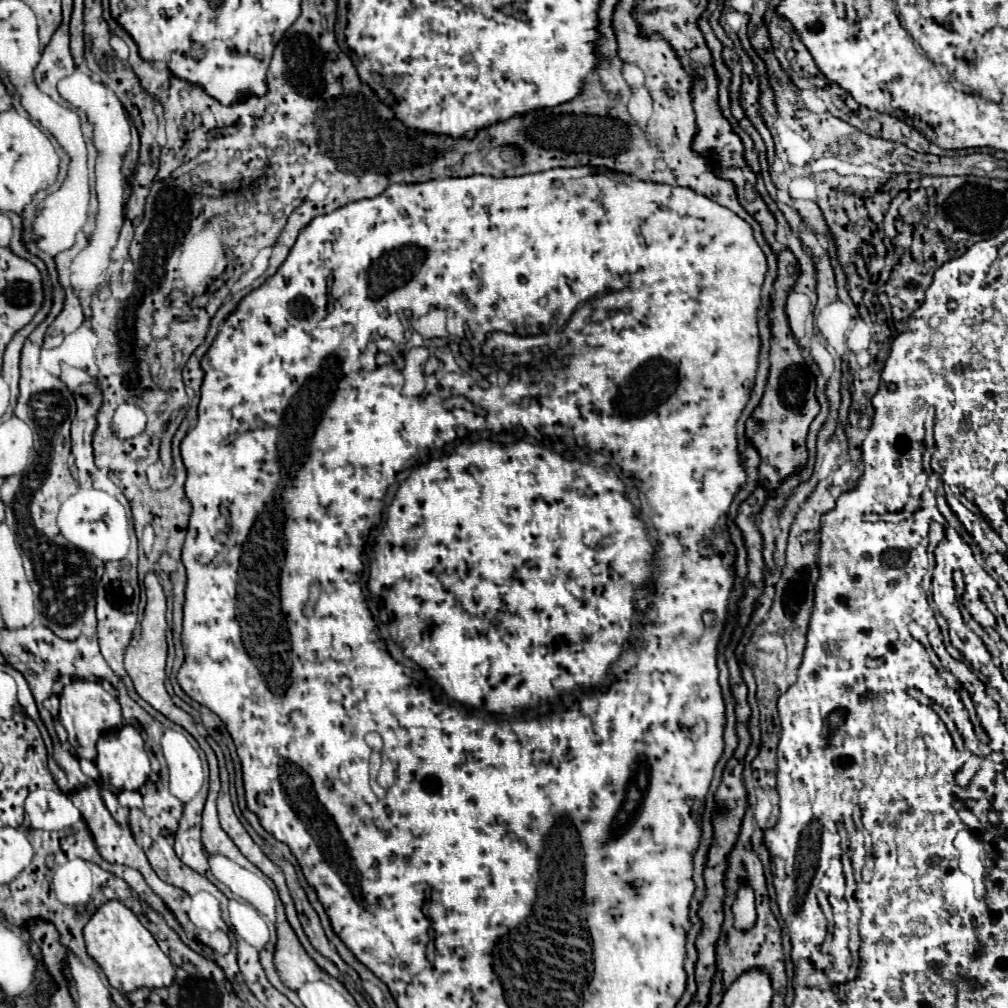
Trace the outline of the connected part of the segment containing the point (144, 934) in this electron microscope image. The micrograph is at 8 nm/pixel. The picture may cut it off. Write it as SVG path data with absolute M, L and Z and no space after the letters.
M120 901L104 903L90 917L90 921L84 927L84 939L88 955L100 965L100 969L108 977L108 983L122 993L132 993L140 987L170 987L174 981L174 967L170 959L162 953L150 931L138 921L132 909L128 909Z

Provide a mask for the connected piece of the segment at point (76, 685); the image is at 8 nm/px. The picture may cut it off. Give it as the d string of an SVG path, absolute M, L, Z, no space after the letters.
M72 681L64 687L60 695L60 723L68 733L68 743L76 757L90 761L96 759L96 741L102 731L124 725L120 703L110 693L106 693L98 681Z

